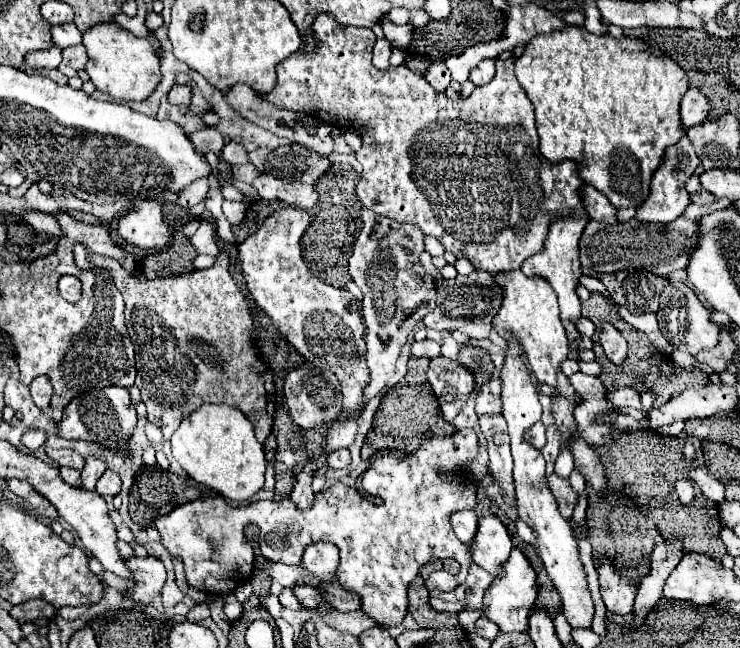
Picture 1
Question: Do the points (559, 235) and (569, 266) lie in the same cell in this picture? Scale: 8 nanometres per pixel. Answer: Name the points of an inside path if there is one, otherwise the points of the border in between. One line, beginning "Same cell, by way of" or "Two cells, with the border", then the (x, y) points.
Same cell, by way of (559, 251)

